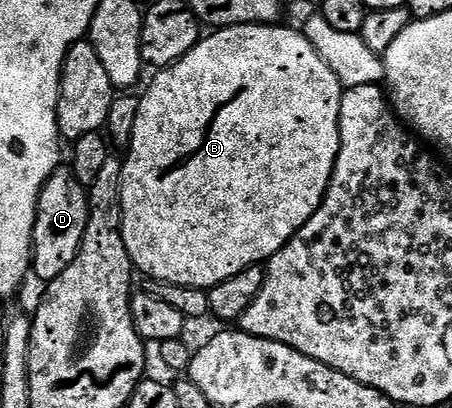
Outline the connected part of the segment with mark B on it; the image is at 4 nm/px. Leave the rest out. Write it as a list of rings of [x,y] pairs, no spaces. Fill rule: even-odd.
[[[283,24],[274,25],[232,25],[228,29],[217,29],[201,36],[196,46],[192,48],[186,55],[182,55],[173,65],[163,66],[159,70],[160,73],[148,85],[144,97],[139,98],[140,106],[136,112],[134,119],[134,127],[132,128],[132,141],[126,147],[128,158],[123,158],[120,167],[120,230],[122,231],[122,239],[126,243],[126,251],[128,257],[132,260],[133,266],[137,270],[140,269],[145,273],[145,278],[153,281],[165,281],[171,285],[181,285],[182,287],[198,287],[199,289],[213,289],[218,283],[222,283],[226,279],[230,279],[230,275],[238,275],[238,271],[242,271],[251,265],[259,265],[267,262],[268,258],[276,254],[283,245],[288,242],[292,236],[305,225],[308,220],[318,211],[318,207],[323,203],[324,196],[328,190],[328,184],[332,178],[332,172],[336,166],[336,156],[340,150],[340,95],[342,86],[340,80],[334,75],[334,71],[330,71],[330,67],[326,67],[326,63],[322,59],[322,55],[318,55],[318,51],[314,51],[314,47],[308,42],[299,28],[283,29]]]

